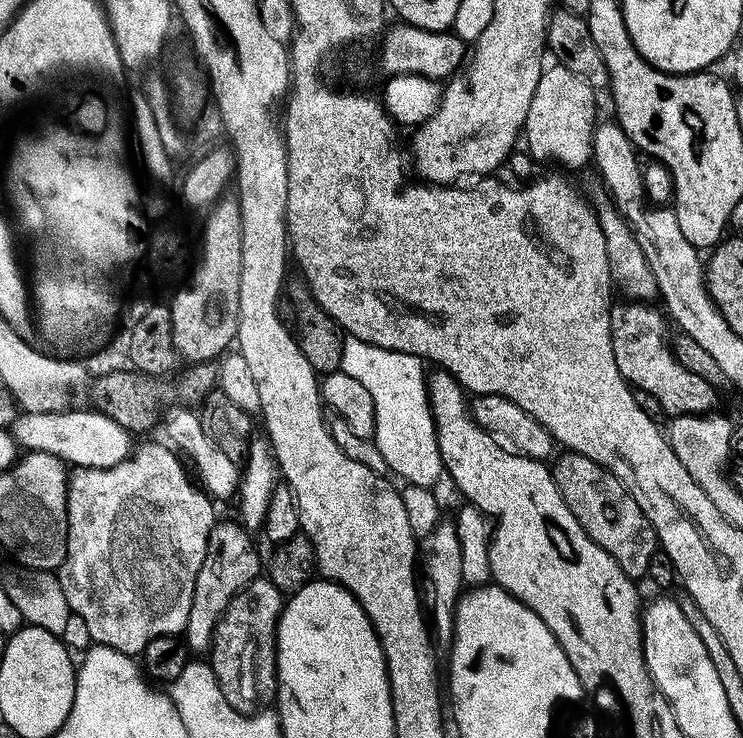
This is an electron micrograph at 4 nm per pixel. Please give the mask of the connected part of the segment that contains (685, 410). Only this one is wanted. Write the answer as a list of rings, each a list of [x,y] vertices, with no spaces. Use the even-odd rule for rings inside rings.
[[[624,302],[612,310],[612,349],[614,362],[633,389],[645,392],[656,399],[656,404],[668,418],[673,416],[698,416],[713,411],[718,392],[710,382],[698,374],[686,370],[676,361],[675,351],[670,347],[670,336],[664,331],[670,328],[665,313],[659,307],[651,308],[648,302]]]

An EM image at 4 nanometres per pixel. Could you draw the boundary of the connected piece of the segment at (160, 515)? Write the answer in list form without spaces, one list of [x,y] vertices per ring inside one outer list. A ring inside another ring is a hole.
[[[167,443],[164,444],[144,444],[141,448],[139,445],[122,462],[118,462],[118,466],[113,468],[76,468],[68,477],[68,541],[66,542],[66,558],[58,569],[62,593],[65,594],[71,611],[77,617],[80,615],[80,620],[84,623],[84,628],[88,631],[93,645],[101,644],[107,648],[124,652],[130,657],[143,653],[145,646],[154,638],[180,636],[183,633],[186,618],[190,618],[190,602],[194,598],[194,582],[198,578],[198,570],[202,570],[202,558],[206,558],[210,530],[218,522],[218,515],[216,516],[215,510],[212,509],[213,501],[208,493],[197,487],[195,483],[192,485],[188,481],[188,476],[184,473],[183,466],[180,465],[181,457]]]

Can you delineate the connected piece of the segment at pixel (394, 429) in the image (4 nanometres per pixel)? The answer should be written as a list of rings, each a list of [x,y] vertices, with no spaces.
[[[347,337],[343,348],[340,370],[357,379],[366,387],[374,402],[375,434],[373,445],[383,462],[409,485],[433,489],[443,476],[443,464],[438,450],[435,424],[429,406],[427,377],[417,357],[395,353],[393,358],[384,358],[381,349],[362,342],[356,337]]]

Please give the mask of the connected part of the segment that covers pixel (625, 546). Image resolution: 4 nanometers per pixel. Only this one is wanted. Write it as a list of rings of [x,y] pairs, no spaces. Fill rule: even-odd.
[[[565,451],[563,455],[554,464],[556,485],[566,506],[574,518],[578,518],[582,530],[586,530],[590,539],[598,542],[598,546],[602,546],[602,550],[606,550],[606,554],[610,554],[610,558],[622,566],[627,576],[647,577],[648,563],[658,551],[658,541],[652,524],[646,514],[642,514],[638,502],[634,502],[626,486],[622,486],[622,482],[618,482],[618,478],[614,478],[614,474],[607,472],[598,462],[577,452]]]

